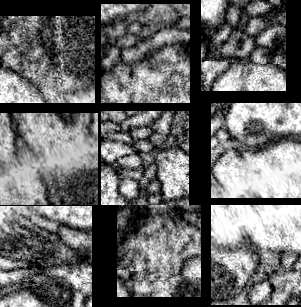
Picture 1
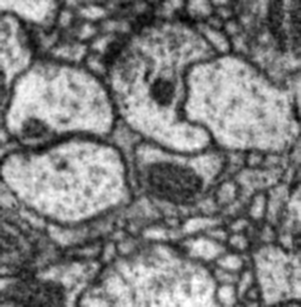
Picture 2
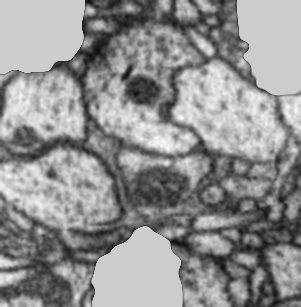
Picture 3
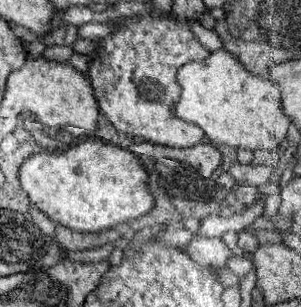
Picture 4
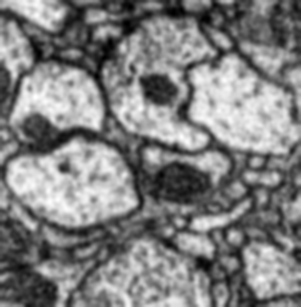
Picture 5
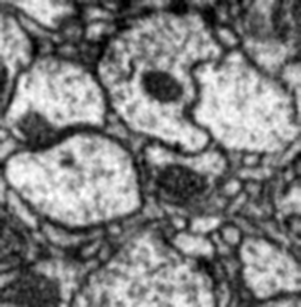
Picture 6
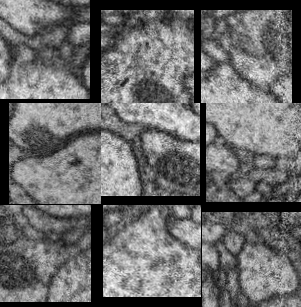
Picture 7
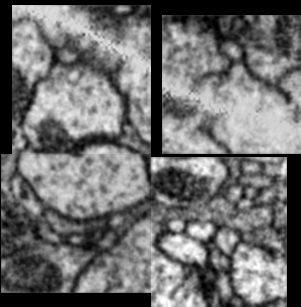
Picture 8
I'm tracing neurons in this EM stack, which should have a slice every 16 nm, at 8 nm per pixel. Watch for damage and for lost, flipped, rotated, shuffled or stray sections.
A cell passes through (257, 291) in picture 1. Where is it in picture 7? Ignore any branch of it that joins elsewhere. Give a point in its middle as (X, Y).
(244, 187)

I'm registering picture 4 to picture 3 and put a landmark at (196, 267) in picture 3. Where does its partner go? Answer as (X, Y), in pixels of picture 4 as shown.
(194, 279)

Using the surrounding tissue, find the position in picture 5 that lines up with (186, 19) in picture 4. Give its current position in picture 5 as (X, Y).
(194, 17)

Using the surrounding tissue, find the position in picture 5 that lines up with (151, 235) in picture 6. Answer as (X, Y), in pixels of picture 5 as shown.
(150, 234)

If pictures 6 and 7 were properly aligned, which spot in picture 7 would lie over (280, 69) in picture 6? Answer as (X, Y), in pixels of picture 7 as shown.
(273, 85)

